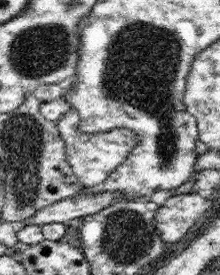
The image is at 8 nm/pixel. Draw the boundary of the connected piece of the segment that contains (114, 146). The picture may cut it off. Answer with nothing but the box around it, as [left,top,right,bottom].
[58,107,137,188]

